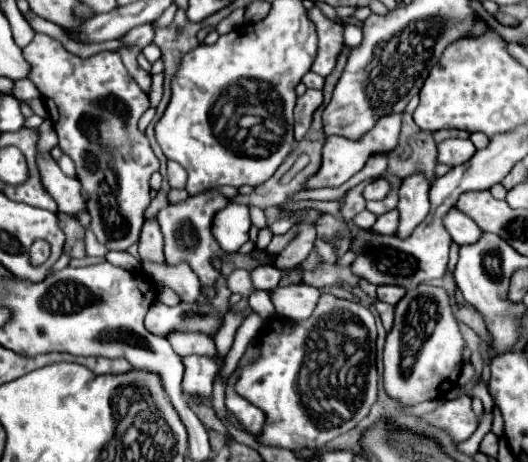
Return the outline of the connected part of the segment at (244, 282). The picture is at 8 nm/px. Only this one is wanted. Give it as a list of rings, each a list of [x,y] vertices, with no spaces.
[[[236,269],[236,271],[232,271],[232,273],[226,277],[226,285],[228,285],[228,289],[234,289],[236,293],[242,295],[242,301],[240,301],[234,309],[242,309],[242,307],[246,307],[246,305],[248,305],[248,303],[246,303],[246,297],[254,291],[254,287],[252,287],[252,283],[250,283],[250,275],[248,275],[248,271],[244,271],[244,269]]]

